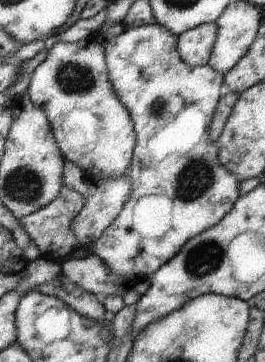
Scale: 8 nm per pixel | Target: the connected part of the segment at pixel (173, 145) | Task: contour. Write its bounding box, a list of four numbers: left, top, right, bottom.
[92,22,241,278]

